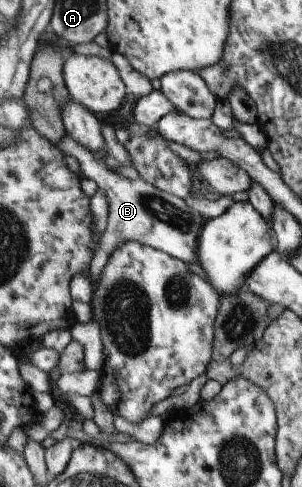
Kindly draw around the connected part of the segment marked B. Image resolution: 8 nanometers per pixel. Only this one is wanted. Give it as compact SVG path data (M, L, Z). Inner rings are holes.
M65 134L64 137L60 137L60 141L54 147L63 156L70 155L78 161L81 175L94 181L107 201L106 226L90 261L89 283L91 286L98 281L102 267L108 261L108 255L112 253L112 249L124 241L136 241L140 245L160 250L179 261L196 263L196 241L205 220L198 211L188 207L182 199L156 189L144 179L125 179L107 166L104 160L94 159L94 153L78 145L70 135Z

